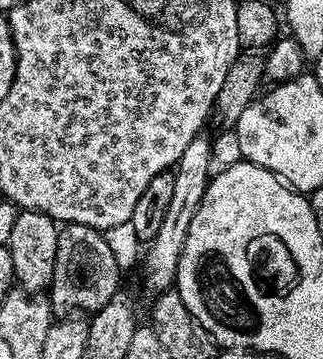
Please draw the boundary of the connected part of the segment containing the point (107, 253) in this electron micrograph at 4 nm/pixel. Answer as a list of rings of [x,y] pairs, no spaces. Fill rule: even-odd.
[[[76,224],[63,225],[56,240],[56,268],[52,268],[52,280],[48,291],[50,309],[59,319],[71,316],[93,316],[112,296],[120,292],[118,286],[120,271],[112,248],[108,248],[105,233],[91,226]]]

